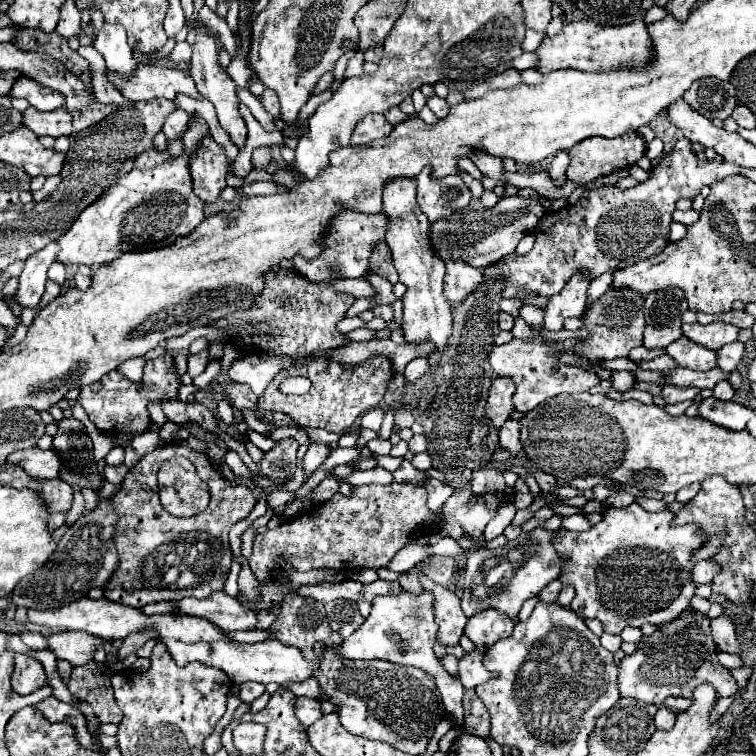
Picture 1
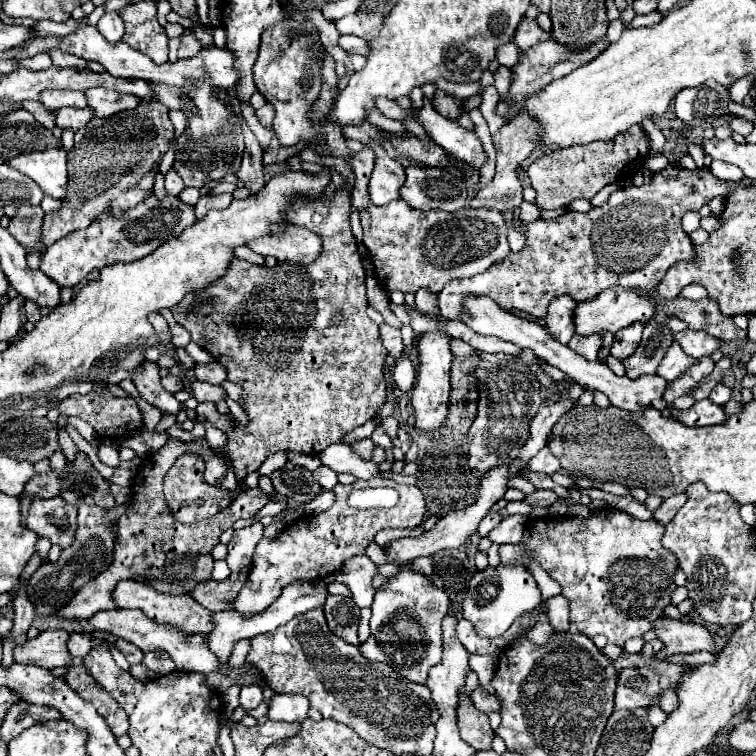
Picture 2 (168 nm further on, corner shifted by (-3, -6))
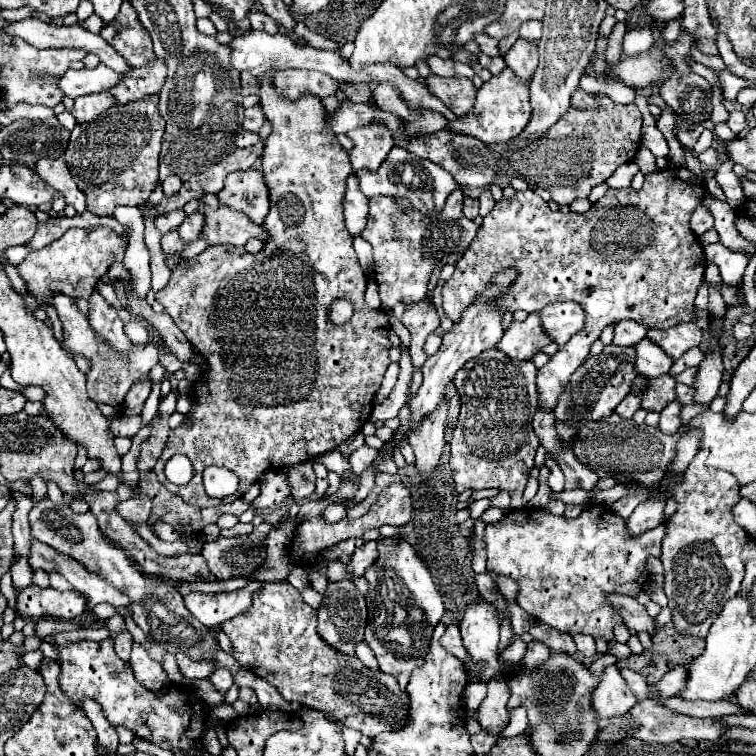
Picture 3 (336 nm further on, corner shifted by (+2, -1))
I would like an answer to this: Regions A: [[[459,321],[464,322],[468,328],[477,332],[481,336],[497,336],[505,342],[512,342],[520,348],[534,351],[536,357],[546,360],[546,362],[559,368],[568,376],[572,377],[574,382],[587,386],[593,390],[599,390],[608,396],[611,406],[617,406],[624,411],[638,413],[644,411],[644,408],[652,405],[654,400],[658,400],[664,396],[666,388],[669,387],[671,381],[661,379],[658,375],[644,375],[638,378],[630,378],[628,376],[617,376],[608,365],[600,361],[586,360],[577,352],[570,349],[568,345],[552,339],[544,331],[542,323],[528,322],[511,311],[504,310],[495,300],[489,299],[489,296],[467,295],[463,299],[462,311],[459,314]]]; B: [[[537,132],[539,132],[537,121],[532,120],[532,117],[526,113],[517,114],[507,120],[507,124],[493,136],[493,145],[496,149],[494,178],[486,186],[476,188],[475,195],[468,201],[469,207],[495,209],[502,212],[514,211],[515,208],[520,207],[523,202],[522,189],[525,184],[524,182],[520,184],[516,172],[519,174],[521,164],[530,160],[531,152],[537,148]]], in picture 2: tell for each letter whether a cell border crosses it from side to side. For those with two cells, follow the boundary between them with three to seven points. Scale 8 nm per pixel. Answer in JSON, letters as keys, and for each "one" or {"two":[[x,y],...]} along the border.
{"A":"one","B":"one"}

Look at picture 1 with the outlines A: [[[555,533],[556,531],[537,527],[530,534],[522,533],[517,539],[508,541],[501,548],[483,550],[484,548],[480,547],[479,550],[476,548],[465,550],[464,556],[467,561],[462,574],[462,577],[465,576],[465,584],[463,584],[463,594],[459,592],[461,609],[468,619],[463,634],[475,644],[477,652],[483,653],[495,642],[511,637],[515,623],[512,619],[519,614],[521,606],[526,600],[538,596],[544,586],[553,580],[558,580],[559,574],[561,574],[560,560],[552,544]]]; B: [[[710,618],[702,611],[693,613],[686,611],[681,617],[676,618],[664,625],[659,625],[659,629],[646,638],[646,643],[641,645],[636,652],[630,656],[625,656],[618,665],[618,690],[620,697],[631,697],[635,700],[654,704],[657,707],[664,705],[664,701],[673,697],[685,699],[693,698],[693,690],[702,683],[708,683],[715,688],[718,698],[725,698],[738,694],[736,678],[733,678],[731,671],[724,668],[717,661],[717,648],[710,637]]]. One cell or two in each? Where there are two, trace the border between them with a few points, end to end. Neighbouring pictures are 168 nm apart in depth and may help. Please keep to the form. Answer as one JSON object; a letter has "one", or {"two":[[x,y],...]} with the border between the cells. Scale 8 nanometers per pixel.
{"A":{"two":[[512,618],[504,616],[495,609],[487,608],[479,613],[475,613],[468,619]]},"B":"one"}

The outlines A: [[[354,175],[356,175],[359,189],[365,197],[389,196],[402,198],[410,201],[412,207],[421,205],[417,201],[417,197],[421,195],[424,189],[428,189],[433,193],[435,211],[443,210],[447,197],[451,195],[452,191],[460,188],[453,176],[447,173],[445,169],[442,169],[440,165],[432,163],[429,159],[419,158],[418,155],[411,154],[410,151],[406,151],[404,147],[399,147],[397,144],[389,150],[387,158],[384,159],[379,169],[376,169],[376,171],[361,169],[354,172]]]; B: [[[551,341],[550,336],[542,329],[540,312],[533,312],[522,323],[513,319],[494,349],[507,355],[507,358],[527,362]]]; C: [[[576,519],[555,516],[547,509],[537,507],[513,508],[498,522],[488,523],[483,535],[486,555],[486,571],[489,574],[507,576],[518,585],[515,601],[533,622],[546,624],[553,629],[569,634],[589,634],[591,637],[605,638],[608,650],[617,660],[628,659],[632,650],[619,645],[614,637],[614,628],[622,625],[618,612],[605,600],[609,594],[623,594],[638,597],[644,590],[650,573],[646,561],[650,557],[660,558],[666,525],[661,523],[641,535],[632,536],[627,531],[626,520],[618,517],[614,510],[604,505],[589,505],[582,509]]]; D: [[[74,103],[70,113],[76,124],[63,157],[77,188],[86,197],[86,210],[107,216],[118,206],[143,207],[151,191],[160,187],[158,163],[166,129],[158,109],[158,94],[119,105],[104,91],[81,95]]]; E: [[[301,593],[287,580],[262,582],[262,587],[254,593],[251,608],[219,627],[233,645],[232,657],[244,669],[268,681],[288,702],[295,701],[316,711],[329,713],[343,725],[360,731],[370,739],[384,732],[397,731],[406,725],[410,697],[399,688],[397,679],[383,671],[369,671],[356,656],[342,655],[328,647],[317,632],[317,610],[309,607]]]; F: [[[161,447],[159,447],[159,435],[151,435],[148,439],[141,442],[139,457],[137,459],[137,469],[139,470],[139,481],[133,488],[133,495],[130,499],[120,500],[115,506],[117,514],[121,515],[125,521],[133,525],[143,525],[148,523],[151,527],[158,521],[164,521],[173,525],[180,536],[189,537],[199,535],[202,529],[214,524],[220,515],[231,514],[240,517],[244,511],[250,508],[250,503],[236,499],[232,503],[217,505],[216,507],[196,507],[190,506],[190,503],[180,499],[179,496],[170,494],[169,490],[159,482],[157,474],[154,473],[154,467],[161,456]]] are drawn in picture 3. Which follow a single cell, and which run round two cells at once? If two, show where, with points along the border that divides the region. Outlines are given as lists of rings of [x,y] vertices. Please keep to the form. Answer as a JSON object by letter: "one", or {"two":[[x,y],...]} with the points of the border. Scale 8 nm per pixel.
{"A":"one","B":"one","C":"one","D":{"two":[[115,104],[99,113],[90,121],[78,122],[76,124]]},"E":"one","F":{"two":[[135,488],[151,501],[148,522]]}}

